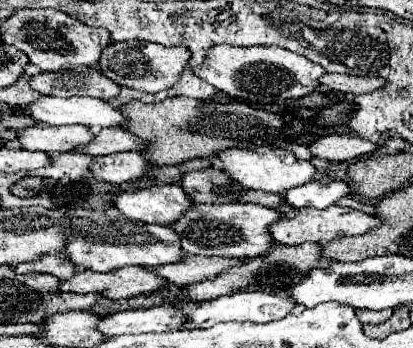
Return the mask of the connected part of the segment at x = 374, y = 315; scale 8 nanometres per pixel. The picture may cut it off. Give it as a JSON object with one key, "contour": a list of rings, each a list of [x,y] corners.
{"contour":[[[364,309],[364,311],[356,311],[356,315],[358,315],[362,325],[366,325],[366,323],[384,323],[386,319],[390,319],[392,309],[382,309],[382,311],[366,311]]]}

